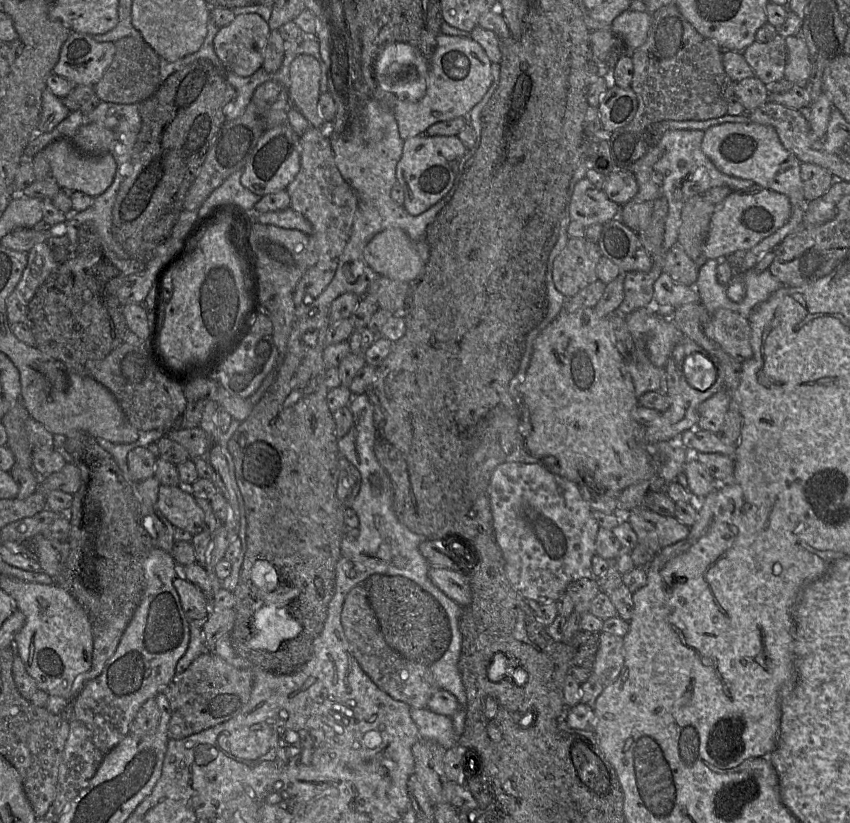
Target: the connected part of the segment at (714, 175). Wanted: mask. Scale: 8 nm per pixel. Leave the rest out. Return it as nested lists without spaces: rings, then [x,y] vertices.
[[[726,114],[719,118],[702,121],[661,121],[659,123],[661,124],[661,129],[663,127],[666,128],[664,136],[656,147],[661,151],[662,155],[651,168],[665,176],[661,191],[668,203],[663,242],[663,247],[667,250],[677,242],[682,223],[682,211],[691,198],[718,186],[727,186],[734,192],[749,189],[756,190],[759,189],[760,186],[751,180],[724,174],[703,153],[701,148],[704,133],[708,128],[723,123],[752,123],[747,116]]]

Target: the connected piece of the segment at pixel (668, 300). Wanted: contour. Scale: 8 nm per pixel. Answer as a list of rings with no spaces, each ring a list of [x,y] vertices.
[[[664,270],[654,283],[654,301],[656,308],[669,312],[685,304],[701,303],[694,286],[673,281]]]

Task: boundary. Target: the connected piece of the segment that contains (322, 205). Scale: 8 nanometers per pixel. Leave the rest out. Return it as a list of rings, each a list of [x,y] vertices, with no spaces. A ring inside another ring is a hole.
[[[327,125],[323,128],[310,126],[300,135],[300,170],[285,188],[290,196],[290,207],[302,214],[312,225],[313,232],[309,236],[318,255],[317,262],[307,269],[293,292],[297,317],[306,316],[311,309],[316,309],[307,304],[317,298],[332,281],[358,207],[354,190],[344,180],[335,164],[326,132]]]

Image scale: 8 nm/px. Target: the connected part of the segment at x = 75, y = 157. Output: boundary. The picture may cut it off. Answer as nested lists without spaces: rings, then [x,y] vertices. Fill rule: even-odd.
[[[60,138],[51,142],[42,151],[52,170],[53,179],[60,187],[97,197],[104,193],[114,180],[117,163],[110,153],[98,157],[84,156],[75,149],[68,138]]]

